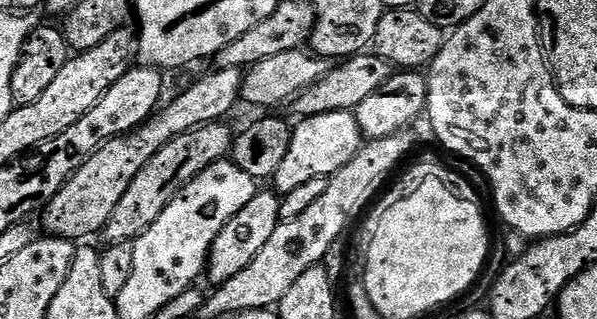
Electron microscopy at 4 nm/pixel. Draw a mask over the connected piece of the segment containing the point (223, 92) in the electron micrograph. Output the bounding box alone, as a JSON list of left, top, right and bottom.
[41,68,244,240]

